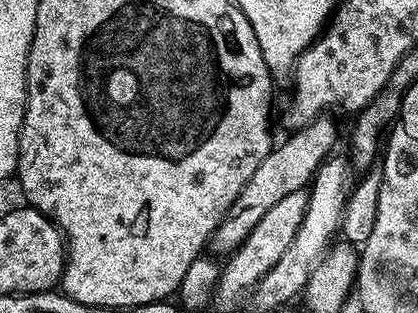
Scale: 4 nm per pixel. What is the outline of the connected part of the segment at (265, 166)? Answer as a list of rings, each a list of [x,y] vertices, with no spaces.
[[[330,114],[315,116],[312,122],[308,122],[302,128],[293,129],[283,144],[275,143],[271,147],[264,162],[260,162],[252,178],[248,178],[244,190],[240,190],[236,202],[228,206],[220,226],[216,226],[216,230],[210,235],[208,248],[211,253],[229,254],[237,250],[244,238],[252,234],[256,222],[260,222],[260,218],[264,218],[264,214],[268,214],[268,210],[272,210],[276,202],[281,202],[288,194],[296,194],[296,190],[306,188],[313,181],[318,167],[325,160],[329,160],[337,149],[334,147],[338,144],[338,124],[334,119],[335,117]]]

